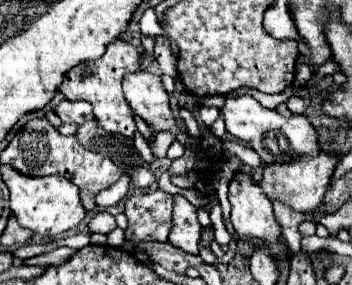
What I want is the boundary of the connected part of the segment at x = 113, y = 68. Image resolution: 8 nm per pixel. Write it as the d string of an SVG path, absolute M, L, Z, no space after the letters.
M114 40L112 44L108 44L106 52L102 58L92 60L90 62L90 72L86 72L88 64L80 64L78 68L74 68L72 72L66 74L60 92L68 98L68 100L86 100L94 106L94 116L98 120L98 124L112 134L124 134L124 136L134 136L136 124L134 124L134 116L132 110L128 108L128 102L124 100L122 94L122 78L128 72L136 72L140 68L140 54L138 50L126 42L126 40Z

